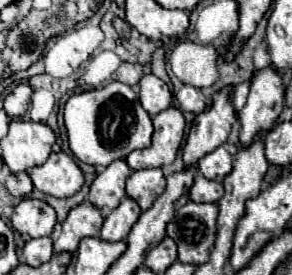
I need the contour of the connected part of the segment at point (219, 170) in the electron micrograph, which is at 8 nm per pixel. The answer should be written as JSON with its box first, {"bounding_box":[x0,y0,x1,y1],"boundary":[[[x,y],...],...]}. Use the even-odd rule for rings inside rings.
{"bounding_box":[197,146,233,182],"boundary":[[[219,146],[215,152],[211,152],[199,160],[197,170],[207,180],[223,182],[225,176],[231,172],[231,166],[233,166],[233,158],[229,156],[229,152],[223,146]]]}

